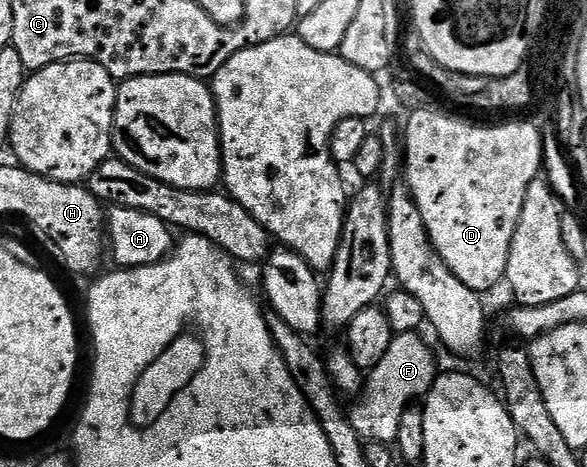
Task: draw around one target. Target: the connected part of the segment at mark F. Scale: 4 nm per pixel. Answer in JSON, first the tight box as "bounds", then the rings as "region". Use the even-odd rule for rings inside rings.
{"bounds":[349,332,440,444],"region":[[[400,332],[390,343],[388,354],[368,372],[368,391],[361,397],[355,408],[349,409],[354,429],[362,435],[363,441],[390,444],[397,441],[402,421],[417,398],[425,397],[434,381],[440,375],[438,364],[430,353],[430,348],[421,340],[418,332]],[[370,388],[370,393],[369,392]],[[367,395],[367,396],[366,396]],[[366,396],[366,397],[365,397]]]}

